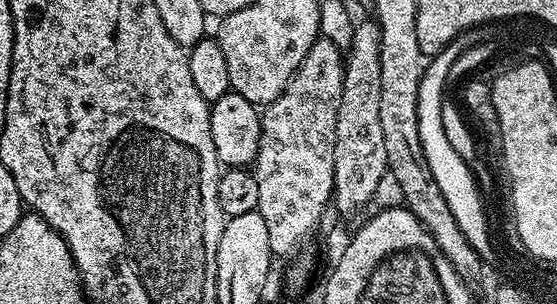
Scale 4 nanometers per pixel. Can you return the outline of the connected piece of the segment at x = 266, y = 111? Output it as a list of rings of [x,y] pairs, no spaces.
[[[322,37],[315,40],[309,53],[305,53],[305,61],[293,73],[289,85],[272,103],[262,108],[261,118],[263,132],[261,145],[253,164],[257,181],[258,211],[265,217],[265,225],[269,225],[269,249],[272,256],[287,259],[295,255],[307,243],[307,238],[320,226],[319,218],[323,210],[329,207],[333,199],[333,145],[337,137],[337,109],[341,105],[341,89],[343,88],[343,65],[345,59],[340,48],[333,41]]]

